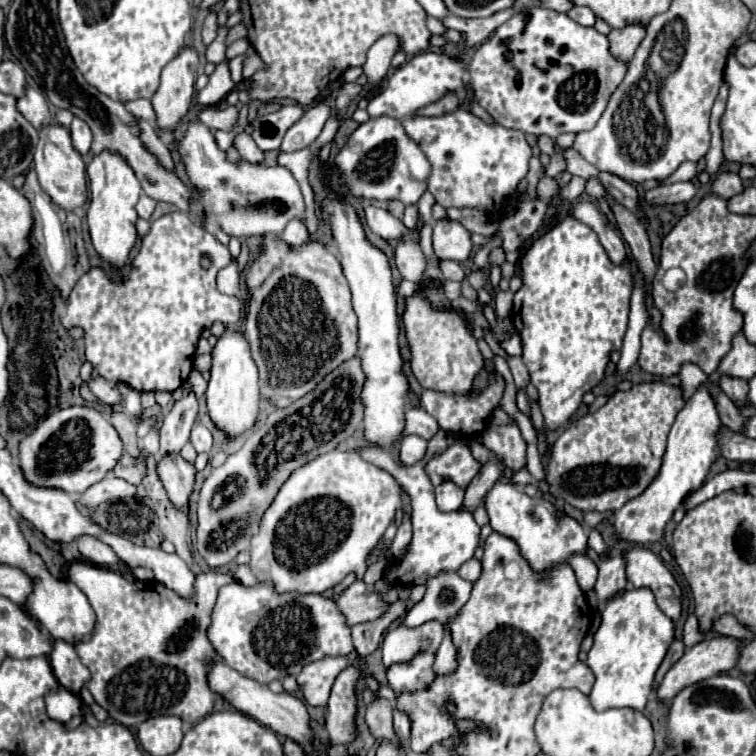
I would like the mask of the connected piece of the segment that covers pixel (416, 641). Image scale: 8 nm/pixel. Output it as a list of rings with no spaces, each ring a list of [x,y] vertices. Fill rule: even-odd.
[[[425,622],[419,628],[393,628],[383,638],[383,664],[391,666],[397,662],[409,662],[417,652],[437,652],[443,638],[441,622]]]

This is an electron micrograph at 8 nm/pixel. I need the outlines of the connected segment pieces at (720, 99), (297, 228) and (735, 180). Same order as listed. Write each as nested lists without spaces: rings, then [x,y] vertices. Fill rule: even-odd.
[[[723,82],[723,86],[721,86],[721,90],[719,90],[719,96],[717,96],[717,100],[715,100],[715,104],[713,104],[713,110],[711,110],[710,116],[710,131],[711,131],[711,141],[709,150],[705,156],[706,160],[706,168],[705,170],[710,174],[714,175],[718,172],[723,160],[723,148],[722,148],[722,132],[721,128],[719,128],[719,118],[721,118],[721,114],[723,114],[723,110],[725,110],[725,102],[727,102],[727,96],[729,96],[729,84],[727,82]]]
[[[293,218],[293,220],[285,226],[281,238],[283,238],[289,246],[299,246],[299,244],[307,242],[307,240],[309,240],[309,232],[307,232],[305,222],[299,222],[299,218]]]
[[[723,172],[723,174],[713,182],[713,192],[719,194],[721,198],[733,198],[735,194],[743,192],[743,180],[739,178],[739,174]]]

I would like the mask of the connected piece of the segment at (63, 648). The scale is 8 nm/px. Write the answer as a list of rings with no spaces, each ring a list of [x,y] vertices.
[[[53,640],[49,662],[59,684],[79,694],[79,688],[89,680],[89,670],[81,664],[75,646],[65,640]]]

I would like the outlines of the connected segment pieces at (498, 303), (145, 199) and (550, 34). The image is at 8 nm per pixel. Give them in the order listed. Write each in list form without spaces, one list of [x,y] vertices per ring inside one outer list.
[[[509,290],[509,292],[499,292],[499,294],[495,296],[495,312],[497,312],[497,316],[499,316],[499,318],[509,316],[511,304],[513,304],[513,292],[511,292],[511,290]]]
[[[141,194],[141,198],[139,198],[139,202],[137,202],[137,214],[139,214],[139,218],[143,218],[143,220],[149,220],[151,218],[151,214],[153,214],[153,210],[155,210],[155,206],[157,206],[157,200],[153,200],[153,198],[149,198],[147,194]]]
[[[527,8],[501,24],[495,34],[477,48],[469,62],[469,74],[477,102],[495,122],[525,134],[547,134],[555,140],[563,132],[591,130],[599,122],[613,92],[627,74],[627,62],[619,62],[619,58],[611,54],[607,36],[595,28],[581,26],[567,14],[549,8]]]

